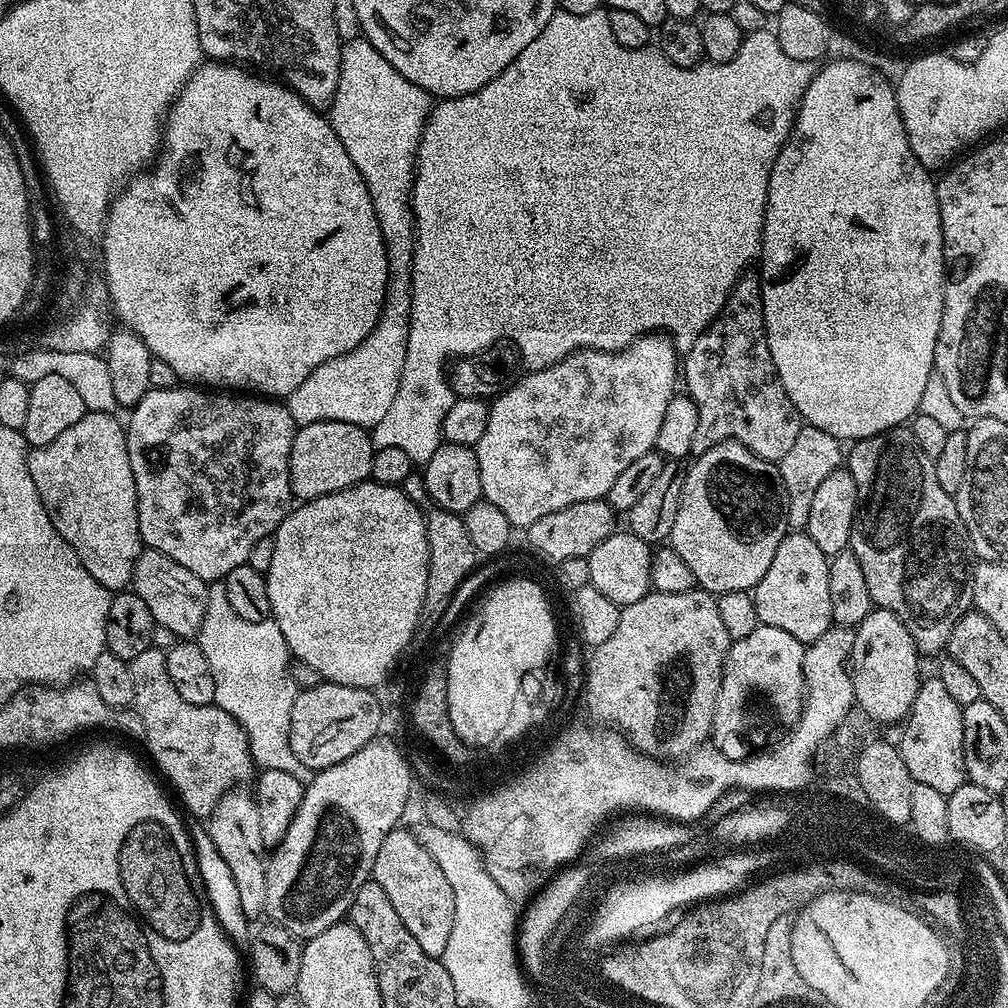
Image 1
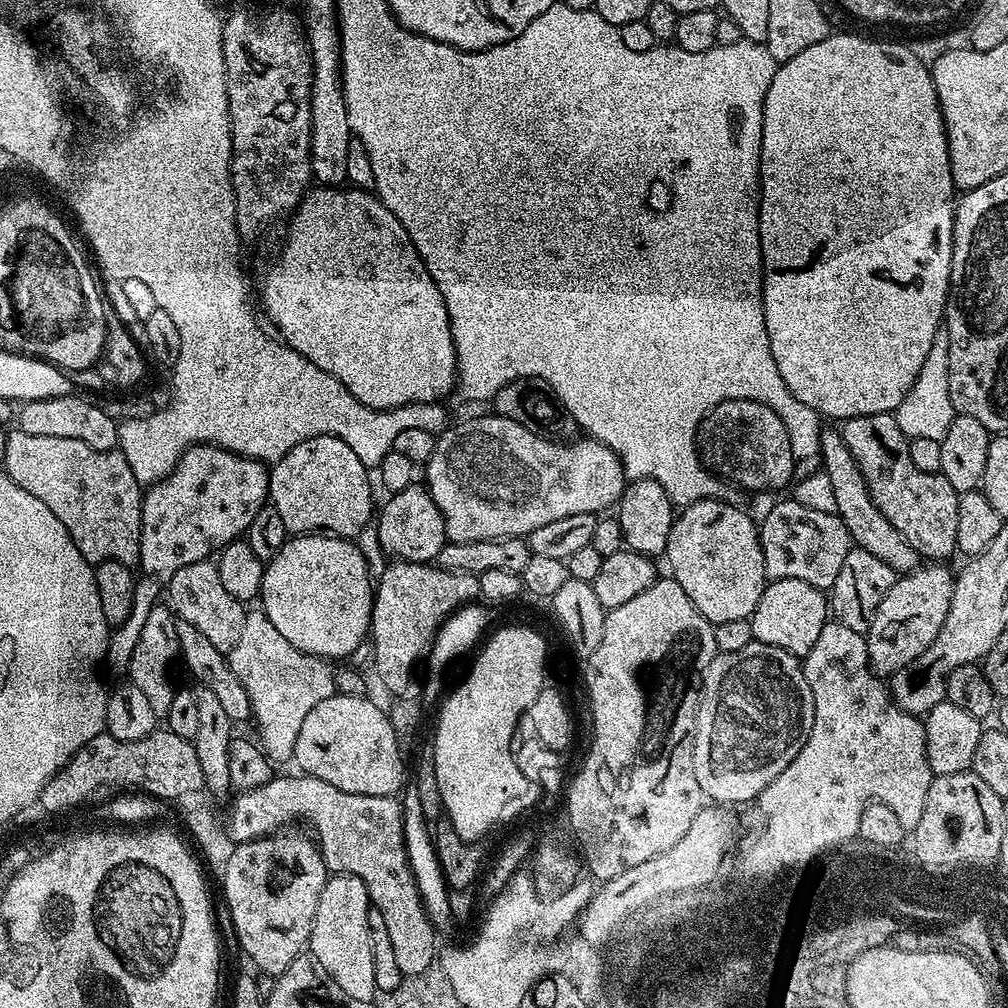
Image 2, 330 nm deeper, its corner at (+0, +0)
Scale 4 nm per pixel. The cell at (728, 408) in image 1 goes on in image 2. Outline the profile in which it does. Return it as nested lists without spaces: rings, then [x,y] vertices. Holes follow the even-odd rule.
[[[724,400],[714,406],[700,423],[698,451],[709,472],[752,494],[787,489],[797,475],[798,460],[791,454],[790,437],[782,419],[774,408],[758,402]]]

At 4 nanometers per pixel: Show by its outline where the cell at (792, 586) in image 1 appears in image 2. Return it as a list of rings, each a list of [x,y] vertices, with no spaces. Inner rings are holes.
[[[782,578],[765,583],[762,598],[752,611],[752,638],[755,643],[778,646],[795,656],[804,657],[814,650],[822,626],[830,620],[830,600],[821,589],[802,582],[802,578]]]

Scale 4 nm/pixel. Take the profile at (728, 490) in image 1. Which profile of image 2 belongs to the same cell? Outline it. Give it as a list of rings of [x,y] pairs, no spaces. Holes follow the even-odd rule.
[[[699,500],[693,504],[687,505],[683,509],[684,512],[675,517],[672,521],[672,529],[668,535],[668,551],[666,553],[666,561],[668,560],[668,568],[670,571],[671,579],[678,582],[678,586],[682,586],[682,590],[686,590],[686,598],[690,598],[690,602],[694,602],[696,609],[701,612],[703,616],[712,623],[712,625],[721,624],[722,622],[734,622],[738,618],[743,620],[751,617],[752,611],[758,606],[758,598],[762,598],[764,593],[764,585],[766,583],[766,577],[764,575],[764,559],[762,558],[762,546],[760,545],[760,533],[758,531],[757,521],[751,520],[747,516],[748,512],[743,508],[735,508],[732,505],[728,505],[724,501],[718,500]]]

